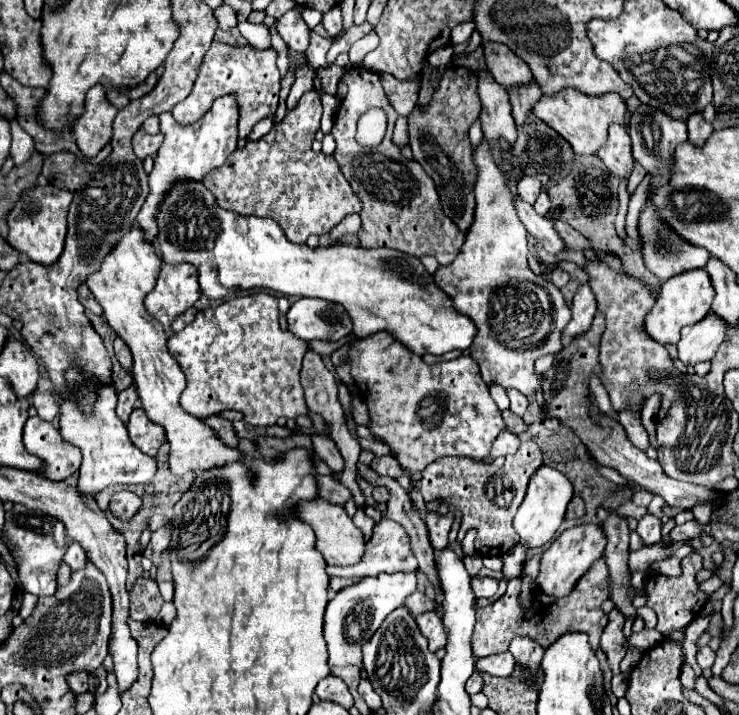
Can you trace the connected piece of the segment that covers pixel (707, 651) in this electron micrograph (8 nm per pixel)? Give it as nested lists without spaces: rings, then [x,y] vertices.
[[[709,646],[699,648],[699,652],[697,652],[697,664],[705,670],[705,668],[711,668],[713,662],[715,662],[715,652]]]

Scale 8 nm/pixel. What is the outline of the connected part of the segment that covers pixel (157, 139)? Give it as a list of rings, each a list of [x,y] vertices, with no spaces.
[[[139,128],[139,132],[133,136],[133,152],[137,158],[153,156],[159,150],[159,144],[163,142],[163,134],[159,132],[157,136],[151,136]]]

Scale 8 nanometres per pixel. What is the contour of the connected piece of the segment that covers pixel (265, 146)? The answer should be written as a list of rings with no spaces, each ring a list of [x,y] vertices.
[[[317,92],[301,96],[293,110],[287,110],[269,134],[257,142],[247,142],[223,166],[213,168],[203,184],[215,194],[217,204],[237,214],[269,216],[277,220],[285,236],[295,244],[305,244],[311,234],[327,234],[347,214],[359,212],[361,202],[353,194],[333,154],[315,154],[311,142],[321,120],[321,100]]]

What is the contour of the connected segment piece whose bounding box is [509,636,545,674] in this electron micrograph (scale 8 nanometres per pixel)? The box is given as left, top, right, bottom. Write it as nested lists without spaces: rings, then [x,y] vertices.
[[[517,636],[511,646],[509,646],[509,652],[515,656],[515,660],[521,664],[521,666],[527,666],[533,674],[537,672],[539,668],[539,660],[543,658],[543,648],[539,644],[535,644],[535,640],[527,638],[527,636]]]

